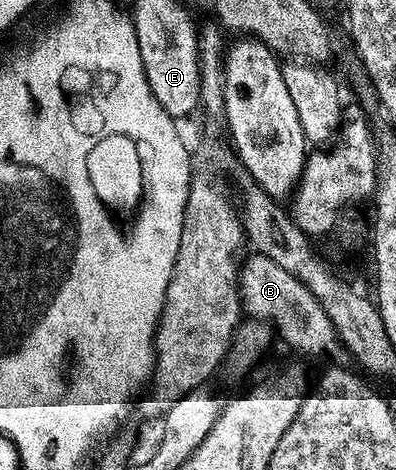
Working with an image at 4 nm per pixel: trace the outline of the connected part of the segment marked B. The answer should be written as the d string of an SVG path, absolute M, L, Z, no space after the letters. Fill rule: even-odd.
M257 254L248 256L238 274L238 294L242 298L243 313L251 321L269 324L277 339L279 336L302 356L326 356L329 352L339 351L340 341L332 322L314 295L295 276L288 274L284 266L276 266L272 258Z

